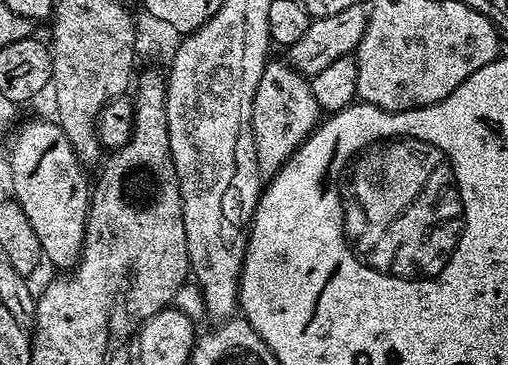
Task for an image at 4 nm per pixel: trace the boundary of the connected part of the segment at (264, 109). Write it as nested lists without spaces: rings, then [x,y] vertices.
[[[266,60],[265,70],[259,79],[259,87],[255,87],[255,103],[251,107],[255,159],[261,176],[265,179],[273,178],[285,166],[287,159],[291,159],[293,152],[313,134],[314,129],[317,128],[323,117],[323,111],[319,107],[319,103],[315,103],[315,95],[309,86],[310,78],[305,77],[302,73],[295,72],[292,65],[284,60],[281,60],[282,62],[273,60]]]

